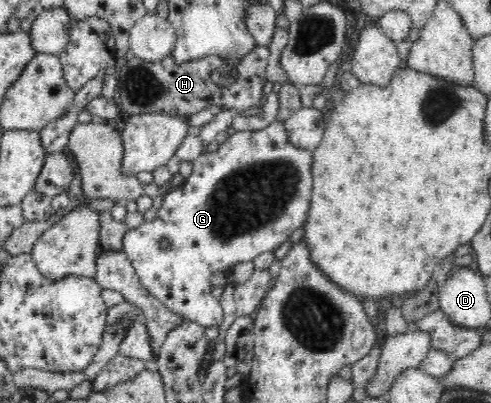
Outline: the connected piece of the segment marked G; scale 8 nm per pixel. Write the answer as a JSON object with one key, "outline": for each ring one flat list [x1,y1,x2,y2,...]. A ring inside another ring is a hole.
{"outline":[[275,120,262,130,237,130,219,144,217,151,204,152,192,163,193,173,179,188,164,196,155,219,125,233,122,251,131,260,142,286,155,299,185,320,199,322,206,328,219,327,224,311,220,301,211,295,211,273,228,273,236,263,253,261,261,253,276,250,291,233,304,225,313,181,312,152,294,147,283,122],[163,238,169,240,167,250,159,247]]}

